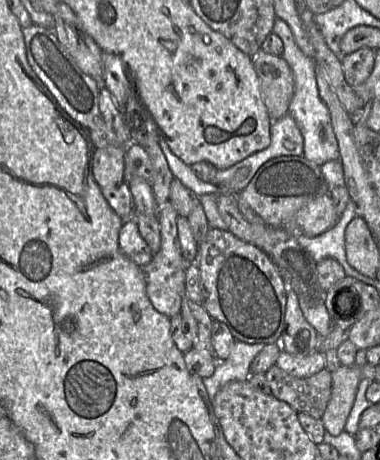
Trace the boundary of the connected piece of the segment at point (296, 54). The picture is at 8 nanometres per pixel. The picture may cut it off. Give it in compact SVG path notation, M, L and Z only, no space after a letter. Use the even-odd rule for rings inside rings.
M276 17L272 31L283 41L284 50L281 56L289 64L294 77L294 94L289 105L288 113L292 115L303 135L303 156L320 167L326 162L340 160L338 142L333 131L330 112L321 100L317 88L315 74L316 63L300 50L294 40L290 27L283 19Z

